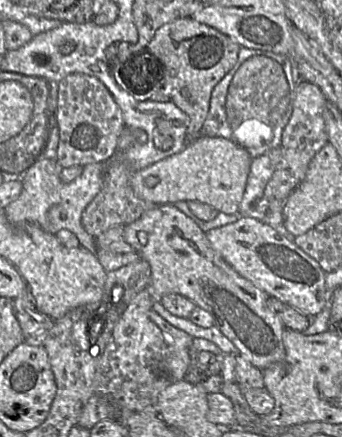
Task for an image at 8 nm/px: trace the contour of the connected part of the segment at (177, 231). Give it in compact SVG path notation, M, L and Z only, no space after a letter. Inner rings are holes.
M174 204L155 206L138 220L124 226L124 239L151 267L151 290L156 298L168 294L187 297L209 312L216 326L236 346L238 353L252 365L264 370L285 356L283 333L286 329L279 317L268 307L269 296L240 275L210 244L205 232Z

